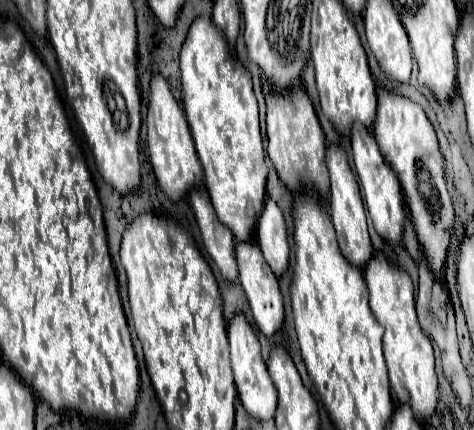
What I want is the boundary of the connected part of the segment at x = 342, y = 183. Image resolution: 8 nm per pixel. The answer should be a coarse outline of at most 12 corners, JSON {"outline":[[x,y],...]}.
{"outline":[[327,146],[329,208],[339,248],[363,268],[373,256],[347,152]]}

